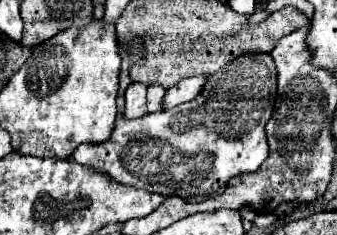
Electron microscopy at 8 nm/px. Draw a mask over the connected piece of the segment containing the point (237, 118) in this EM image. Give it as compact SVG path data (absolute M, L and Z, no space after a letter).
M134 37L126 45L118 47L122 57L121 72L119 76L119 90L116 100L117 117L116 127L112 131L112 137L106 143L100 143L98 147L82 145L78 151L74 151L74 161L80 165L86 165L98 173L108 175L112 181L130 185L136 189L146 189L158 195L212 195L218 193L234 175L240 173L252 173L256 171L262 161L268 157L268 143L264 125L268 123L272 115L272 105L276 97L276 65L270 53L248 53L240 55L234 61L230 61L220 71L208 75L202 91L192 101L178 105L170 111L158 111L148 113L140 119L124 119L122 109L125 107L124 93L132 83L129 68L133 61L132 56L140 58L144 54L144 39Z

